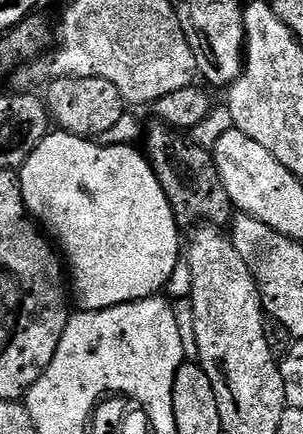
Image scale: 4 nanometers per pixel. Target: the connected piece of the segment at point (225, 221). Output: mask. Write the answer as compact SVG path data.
M153 122L143 132L143 151L159 178L159 186L163 186L163 194L167 194L167 202L171 202L171 210L182 225L197 226L202 222L213 226L228 225L235 209L217 172L212 151L181 136L184 135L178 129L160 122Z

